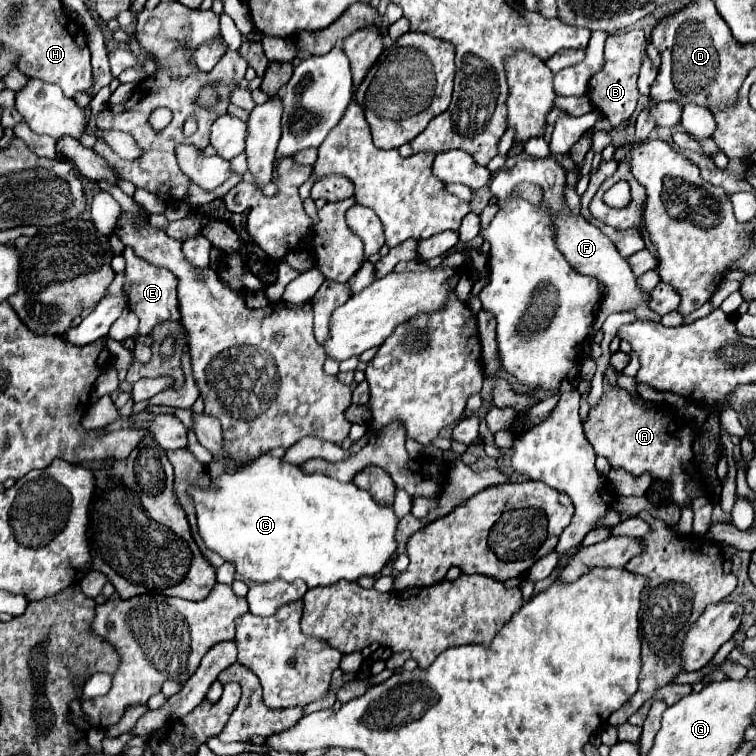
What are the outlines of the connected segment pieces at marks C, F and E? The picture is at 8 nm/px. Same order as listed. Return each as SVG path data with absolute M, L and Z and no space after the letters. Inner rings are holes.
M270 452L260 454L258 458L242 464L240 468L236 468L234 474L220 474L208 488L200 488L200 486L190 486L188 488L188 496L194 502L196 508L196 520L198 520L198 528L200 528L200 536L204 540L204 544L218 552L226 562L232 562L236 568L236 574L242 580L250 580L250 582L272 582L276 578L282 578L286 582L294 582L298 578L302 578L308 588L316 588L316 586L330 586L336 584L338 580L348 580L348 582L356 582L360 576L378 576L380 570L390 562L390 558L396 554L396 516L392 506L380 506L372 500L372 496L366 490L356 488L352 482L340 482L336 478L330 478L326 474L306 474L300 470L300 466L288 464L282 458L274 458L270 456Z
M556 212L556 214L552 214L552 228L554 228L554 242L556 242L558 250L564 254L564 258L580 274L594 276L596 280L604 282L606 288L608 288L608 296L602 300L598 316L596 316L598 318L598 320L595 320L596 329L601 329L602 322L606 320L608 314L630 310L640 302L648 302L648 292L644 292L636 286L636 276L632 274L628 262L618 254L616 246L596 226L586 222L580 214Z
M126 248L122 256L126 256L126 284L132 284L128 306L140 320L138 332L150 334L156 324L162 324L166 320L172 320L172 322L180 320L178 298L176 298L176 284L178 284L176 276L170 270L164 270L160 266L152 266L150 262L138 258L132 248Z

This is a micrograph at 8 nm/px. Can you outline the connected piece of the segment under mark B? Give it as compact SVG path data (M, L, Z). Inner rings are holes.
M628 30L608 36L606 40L606 66L592 76L588 96L592 100L592 106L596 110L602 110L612 128L622 126L636 110L639 91L637 87L638 72L642 66L642 60L646 56L646 36L644 30Z

